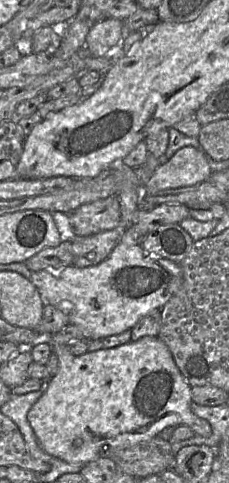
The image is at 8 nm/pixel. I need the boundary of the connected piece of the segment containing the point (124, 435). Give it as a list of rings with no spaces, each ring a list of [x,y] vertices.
[[[145,336],[145,337],[140,338],[137,341],[130,341],[128,343],[119,345],[117,347],[107,348],[107,349],[100,349],[100,350],[97,350],[97,351],[94,351],[94,352],[88,351],[85,354],[80,355],[80,356],[73,355],[66,344],[58,344],[54,341],[51,341],[49,339],[50,337],[41,337],[41,338],[46,338],[49,341],[51,349],[52,349],[52,353],[55,353],[58,357],[59,369],[58,369],[57,373],[55,375],[51,376],[50,379],[45,384],[45,390],[44,390],[42,396],[36,401],[36,403],[29,410],[29,412],[27,414],[27,419],[28,419],[31,427],[34,431],[34,434],[37,438],[37,441],[38,441],[39,445],[41,446],[41,448],[47,454],[49,454],[53,457],[59,458],[59,459],[63,460],[65,462],[71,463],[71,464],[83,464],[83,465],[85,465],[88,462],[96,460],[99,457],[101,457],[102,452],[106,448],[127,448],[127,447],[132,447],[132,446],[134,446],[134,445],[136,445],[140,442],[148,441],[148,440],[152,439],[153,437],[157,436],[162,429],[164,429],[166,427],[169,427],[169,426],[176,427],[176,426],[179,426],[179,425],[185,425],[185,426],[190,427],[194,431],[194,433],[197,434],[197,435],[200,435],[200,436],[203,436],[203,437],[209,437],[211,435],[211,433],[212,433],[211,425],[206,420],[197,417],[191,411],[191,402],[192,402],[191,386],[185,381],[184,377],[182,376],[181,372],[179,371],[179,369],[178,369],[178,367],[177,367],[177,365],[176,365],[176,363],[173,359],[173,356],[172,356],[169,348],[167,347],[167,345],[162,340],[160,340],[158,337]]]

